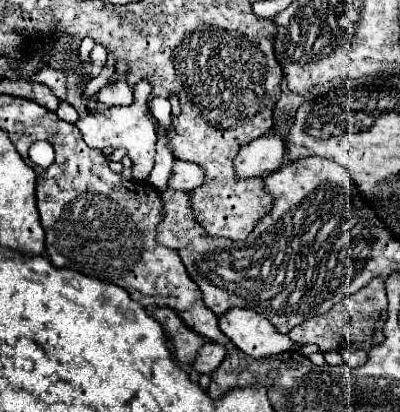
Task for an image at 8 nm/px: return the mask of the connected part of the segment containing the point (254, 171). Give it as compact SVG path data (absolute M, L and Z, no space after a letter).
M262 134L256 140L242 144L238 156L234 158L236 174L240 178L268 176L278 170L286 160L286 140L282 134Z

